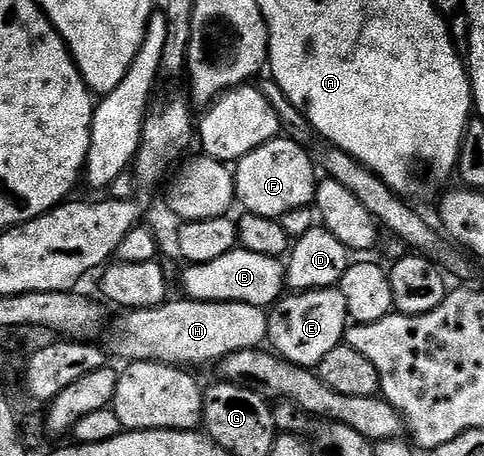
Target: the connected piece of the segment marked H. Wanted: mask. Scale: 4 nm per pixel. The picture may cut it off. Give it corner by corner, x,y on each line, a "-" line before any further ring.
184,297
175,299
167,301
154,311
139,309
118,314
118,319
113,323
113,332
109,335
114,353
122,355
125,361
154,359
182,369
197,369
193,367
201,367
204,363
220,364
221,360
226,359
231,353
252,351
266,342
269,334
269,317
260,307
246,303
204,303

